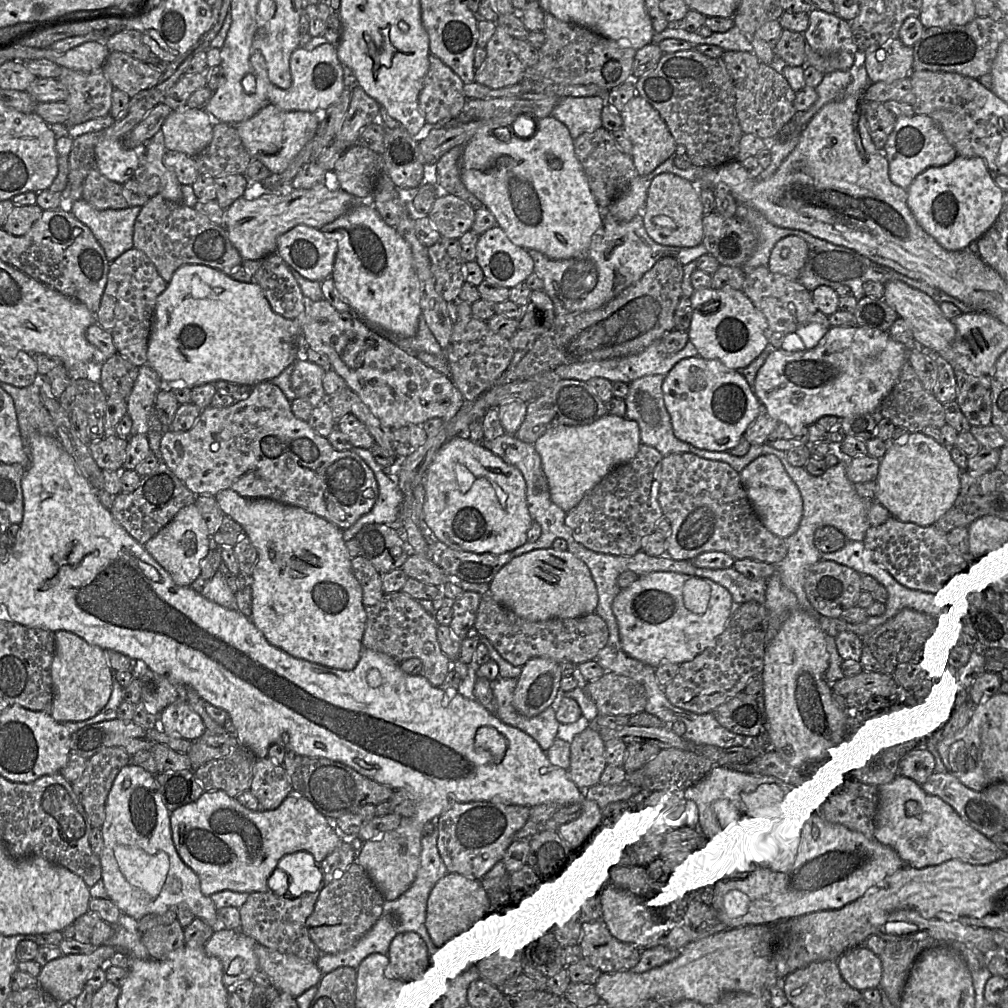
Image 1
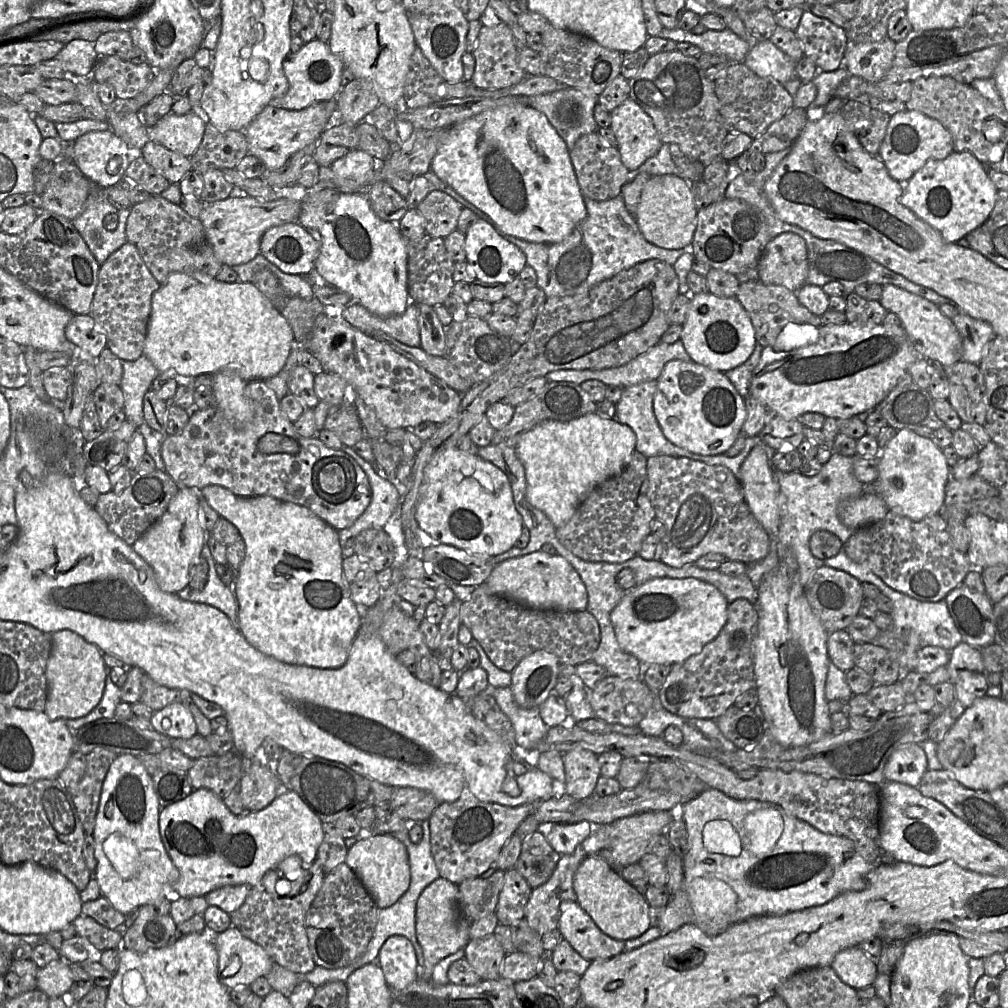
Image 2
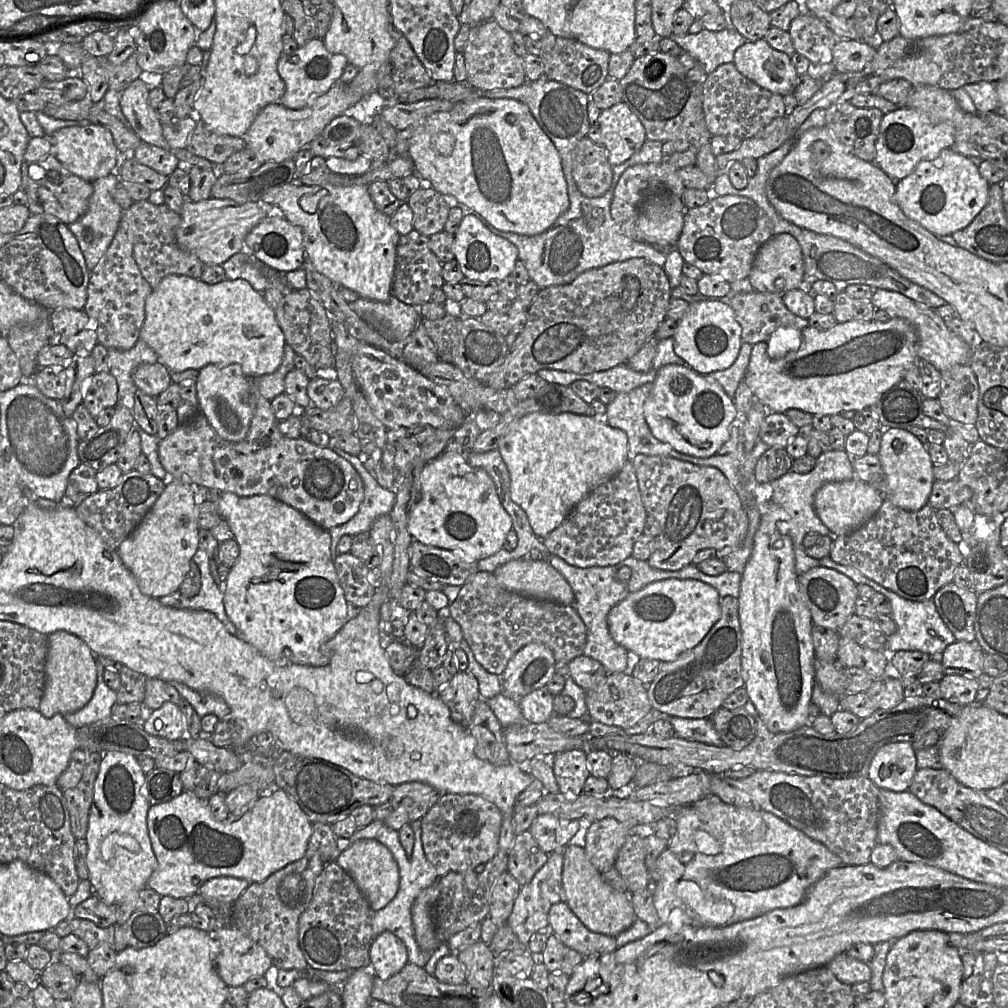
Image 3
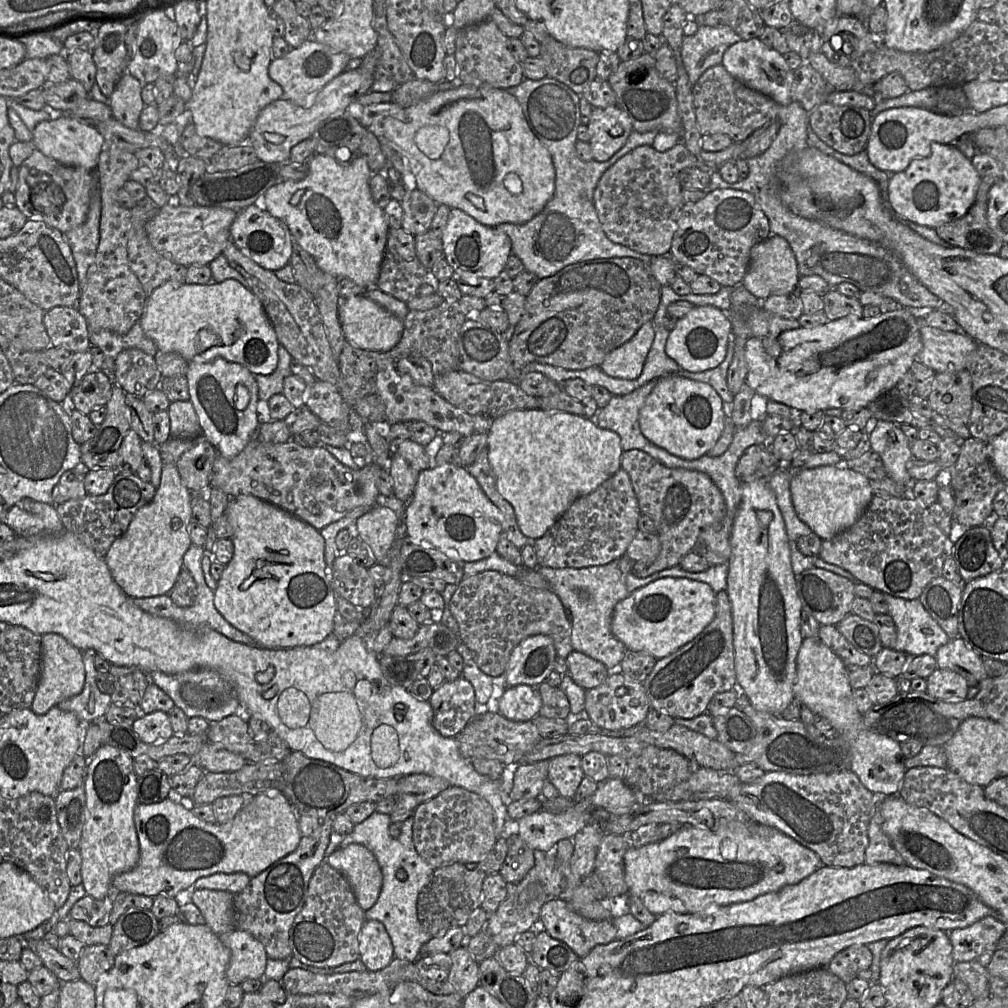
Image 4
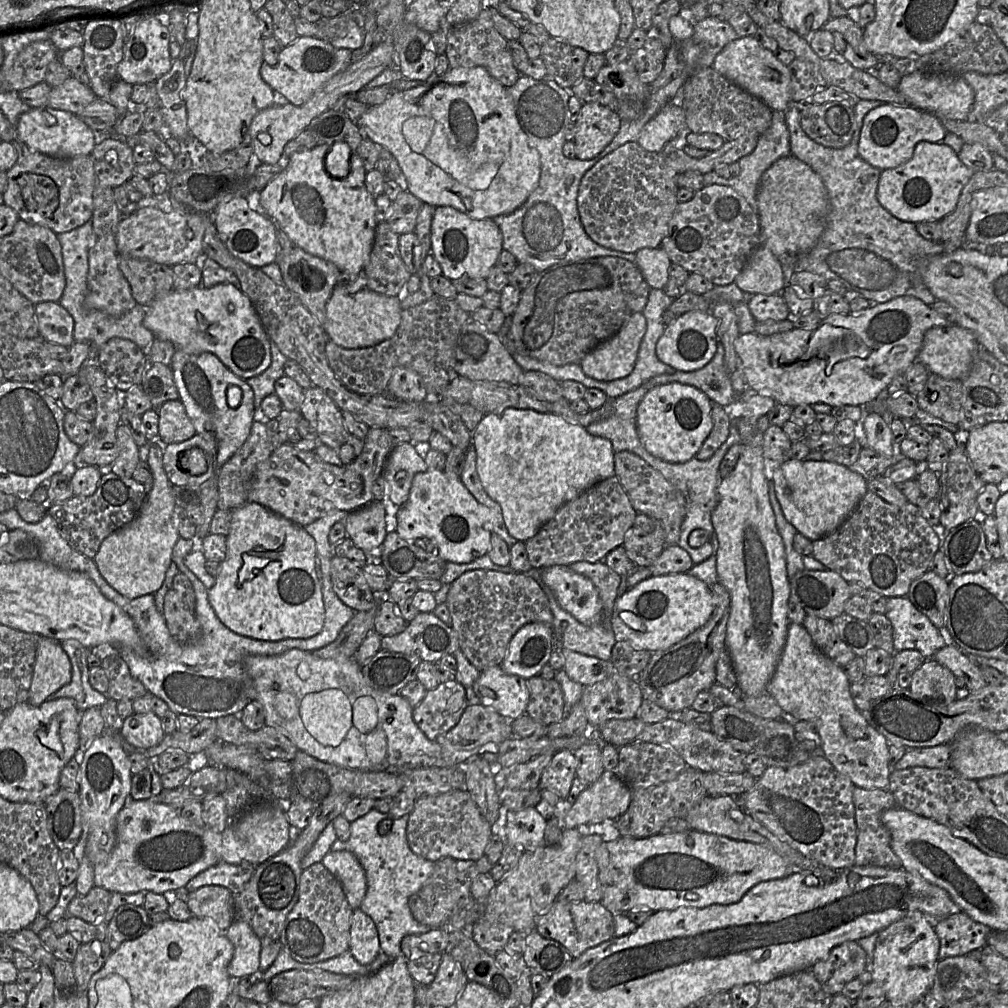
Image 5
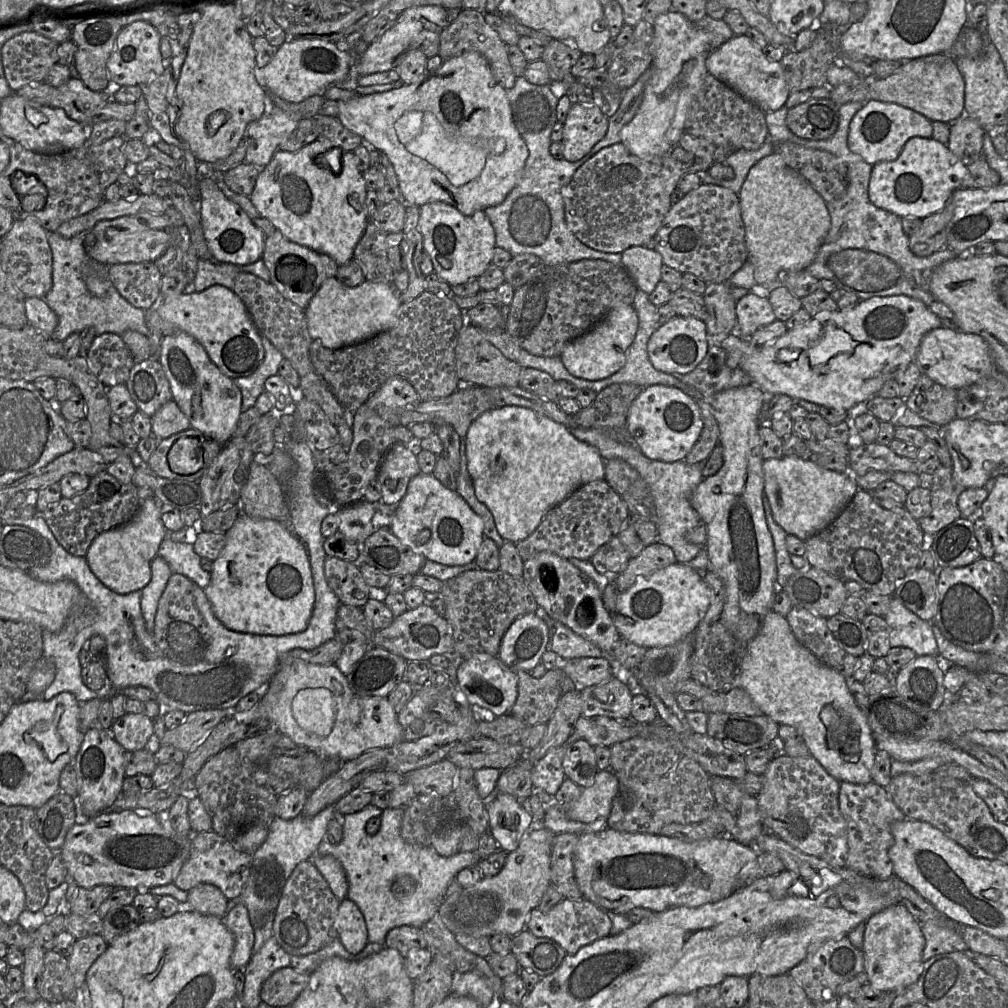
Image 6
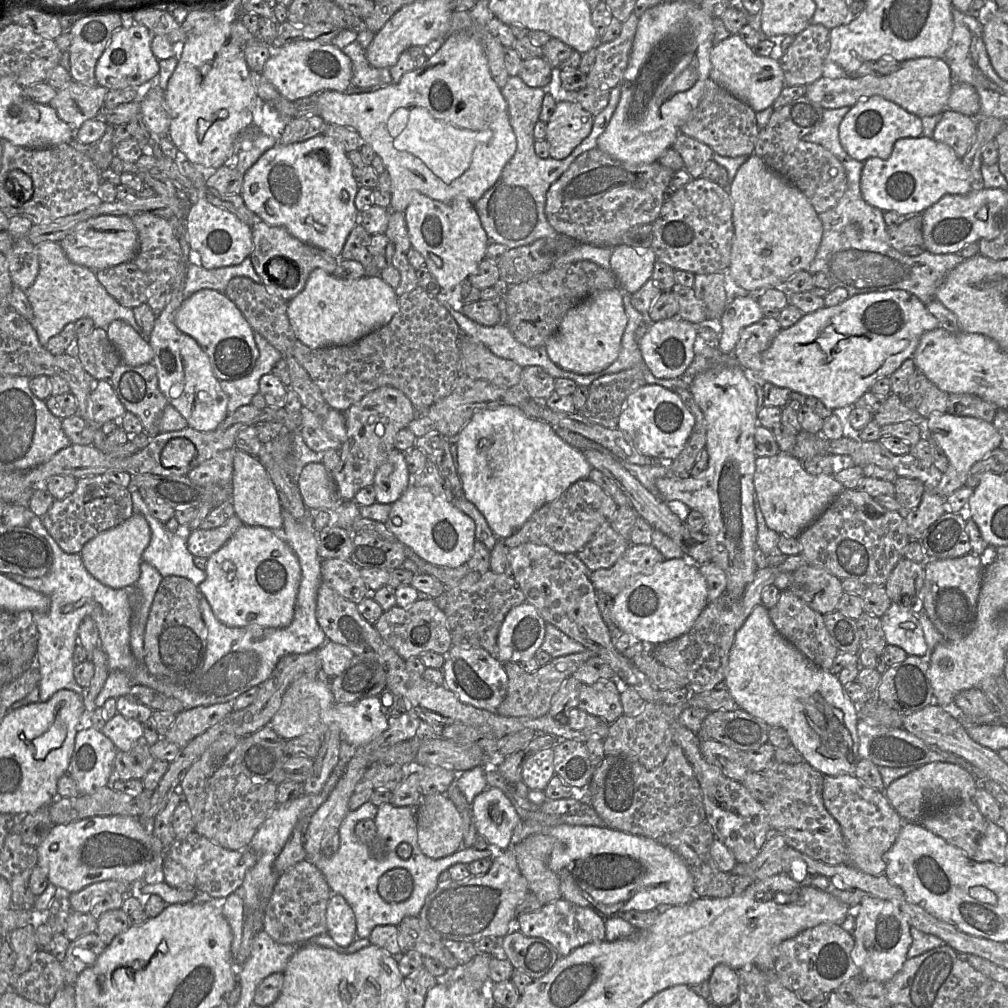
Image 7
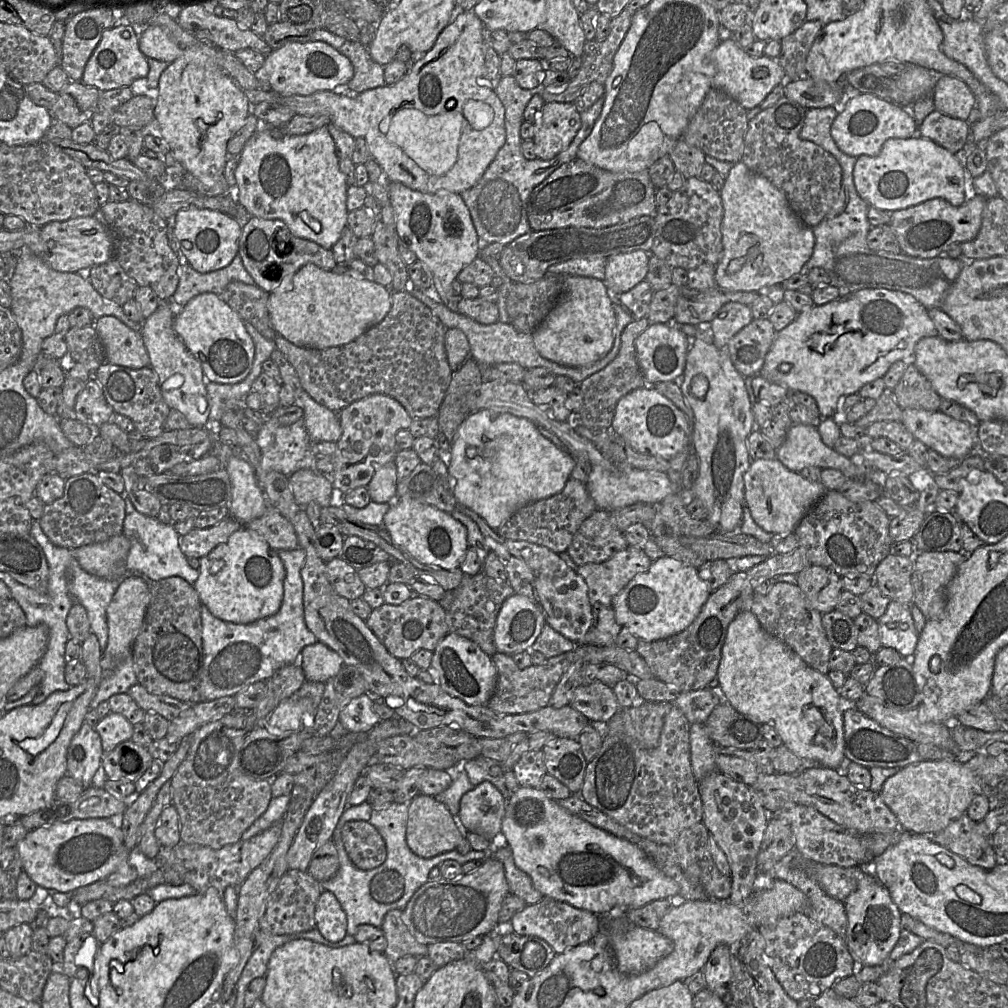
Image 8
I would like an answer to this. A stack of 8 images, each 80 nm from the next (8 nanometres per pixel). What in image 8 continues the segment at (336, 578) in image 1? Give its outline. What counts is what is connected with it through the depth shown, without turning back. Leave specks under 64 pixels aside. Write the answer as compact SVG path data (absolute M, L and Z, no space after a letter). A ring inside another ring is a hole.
M242 527L231 534L228 540L215 547L200 560L199 577L193 584L200 602L210 613L225 622L234 624L250 624L276 614L283 598L283 569L278 552L273 550L266 540L256 531Z

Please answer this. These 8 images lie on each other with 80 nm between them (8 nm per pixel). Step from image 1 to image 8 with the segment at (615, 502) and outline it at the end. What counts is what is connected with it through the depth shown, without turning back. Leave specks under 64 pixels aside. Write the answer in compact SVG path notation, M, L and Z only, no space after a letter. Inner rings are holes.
M570 478L559 493L521 507L495 531L504 539L534 543L559 554L567 550L581 523L597 509L585 483Z

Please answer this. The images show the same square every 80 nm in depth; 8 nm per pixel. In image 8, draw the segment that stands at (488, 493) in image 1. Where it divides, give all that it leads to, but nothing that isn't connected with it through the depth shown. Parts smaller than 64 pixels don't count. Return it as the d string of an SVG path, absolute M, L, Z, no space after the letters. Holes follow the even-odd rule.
M410 497L397 498L383 518L392 541L423 564L451 570L460 565L468 551L467 529L450 513Z

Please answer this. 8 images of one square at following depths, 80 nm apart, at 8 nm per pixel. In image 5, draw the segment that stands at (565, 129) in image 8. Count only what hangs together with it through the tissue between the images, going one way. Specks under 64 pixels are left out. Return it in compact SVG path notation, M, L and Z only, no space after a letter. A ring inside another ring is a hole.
M584 103L575 114L575 157L590 160L597 157L618 133L619 114L598 103Z

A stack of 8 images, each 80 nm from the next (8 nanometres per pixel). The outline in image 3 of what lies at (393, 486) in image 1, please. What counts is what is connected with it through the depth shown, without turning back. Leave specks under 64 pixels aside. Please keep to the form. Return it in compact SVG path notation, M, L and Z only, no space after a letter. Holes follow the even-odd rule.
M332 445L325 446L349 461L359 472L364 483L364 500L358 512L346 523L329 529L331 536L330 552L337 556L337 544L343 535L356 535L369 531L373 522L380 516L390 514L395 503L395 492L385 489L378 484L375 478L366 470L364 463L356 455L350 454Z

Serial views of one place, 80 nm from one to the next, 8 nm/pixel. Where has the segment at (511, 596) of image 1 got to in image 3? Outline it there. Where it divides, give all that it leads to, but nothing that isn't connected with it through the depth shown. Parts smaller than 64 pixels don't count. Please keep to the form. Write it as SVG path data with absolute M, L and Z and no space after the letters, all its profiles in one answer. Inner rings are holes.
M526 555L501 565L492 573L510 591L573 606L574 593L571 586L546 560L532 560Z

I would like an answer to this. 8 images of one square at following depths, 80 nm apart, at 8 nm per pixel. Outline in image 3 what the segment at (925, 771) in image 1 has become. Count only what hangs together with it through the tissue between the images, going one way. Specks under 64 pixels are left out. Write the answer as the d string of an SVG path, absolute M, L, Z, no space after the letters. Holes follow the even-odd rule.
M910 742L883 746L872 758L867 778L879 789L908 791L918 770L916 753Z

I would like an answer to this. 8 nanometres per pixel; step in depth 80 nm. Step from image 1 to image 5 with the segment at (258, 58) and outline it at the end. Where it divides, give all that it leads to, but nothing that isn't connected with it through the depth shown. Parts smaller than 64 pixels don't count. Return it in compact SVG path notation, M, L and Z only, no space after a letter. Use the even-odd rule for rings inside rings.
M298 37L294 43L281 50L277 62L274 65L268 65L265 62L262 63L260 76L274 92L282 95L288 103L301 106L333 76L348 67L351 64L351 57L352 51L349 49L335 48L330 43L315 37Z

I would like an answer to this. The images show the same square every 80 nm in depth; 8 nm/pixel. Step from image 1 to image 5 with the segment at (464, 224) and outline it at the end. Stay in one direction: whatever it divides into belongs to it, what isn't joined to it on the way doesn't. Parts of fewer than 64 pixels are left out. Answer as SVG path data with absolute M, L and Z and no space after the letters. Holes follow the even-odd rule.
M403 191L392 202L386 213L382 214L384 221L396 234L412 233L423 203L408 191Z

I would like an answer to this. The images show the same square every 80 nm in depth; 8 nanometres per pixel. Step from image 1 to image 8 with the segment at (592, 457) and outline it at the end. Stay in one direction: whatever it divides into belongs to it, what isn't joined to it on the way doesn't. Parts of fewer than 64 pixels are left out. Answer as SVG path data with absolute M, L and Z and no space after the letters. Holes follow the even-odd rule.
M482 409L469 414L459 425L451 443L451 459L448 465L448 471L449 475L455 479L453 496L457 502L477 513L486 521L491 529L496 530L521 507L559 493L570 479L571 472L576 466L576 463L576 459L569 452L559 449L554 443L545 438L539 432L539 428L530 420L506 412Z

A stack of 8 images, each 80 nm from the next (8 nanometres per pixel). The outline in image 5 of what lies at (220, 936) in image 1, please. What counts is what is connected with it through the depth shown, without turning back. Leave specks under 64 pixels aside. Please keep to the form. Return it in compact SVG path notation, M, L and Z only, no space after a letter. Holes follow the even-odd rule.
M234 919L226 931L234 947L233 957L228 965L232 978L243 978L256 974L260 969L261 940L244 921Z

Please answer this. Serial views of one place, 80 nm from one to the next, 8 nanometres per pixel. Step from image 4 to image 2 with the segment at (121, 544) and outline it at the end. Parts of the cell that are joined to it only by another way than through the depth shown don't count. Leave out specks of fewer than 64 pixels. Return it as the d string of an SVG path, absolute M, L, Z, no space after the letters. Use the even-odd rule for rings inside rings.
M181 487L164 514L132 545L133 550L151 566L161 591L177 594L191 578L191 568L201 559L206 532L199 520L200 490Z

